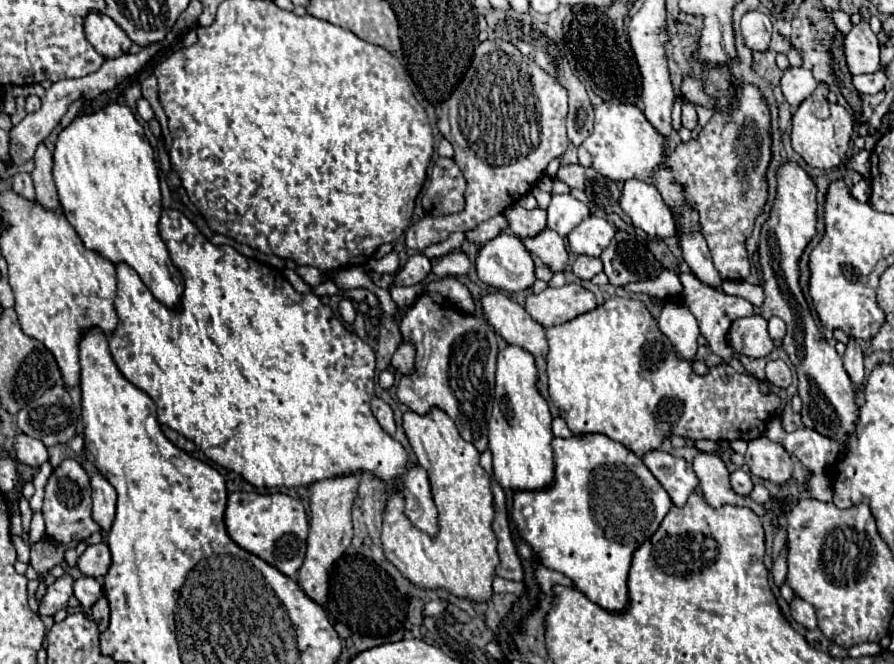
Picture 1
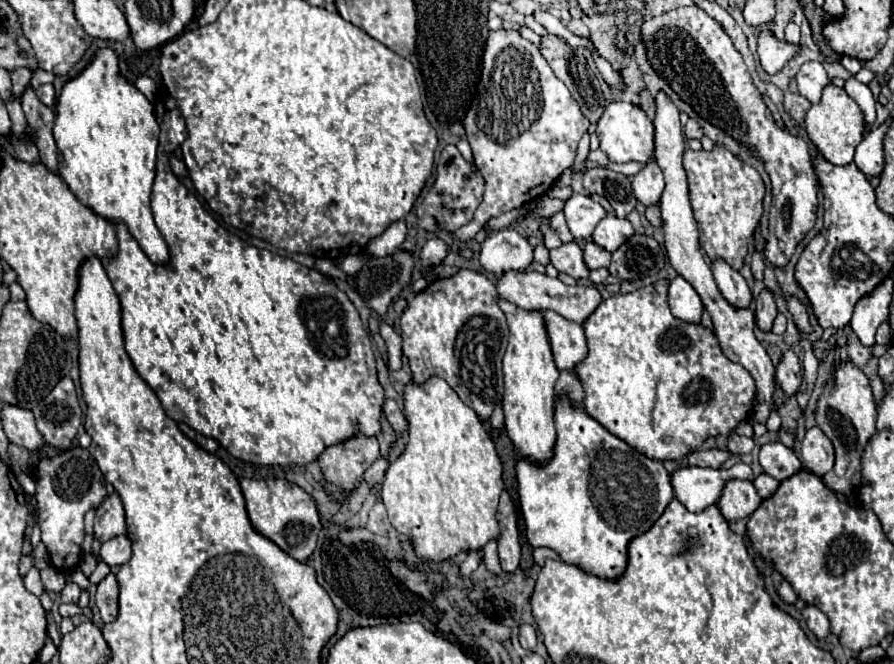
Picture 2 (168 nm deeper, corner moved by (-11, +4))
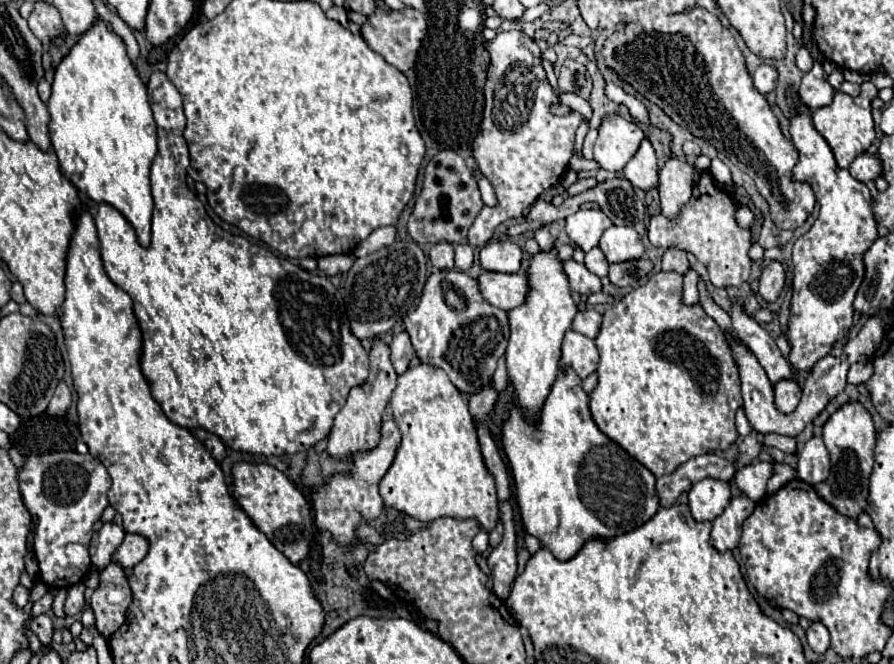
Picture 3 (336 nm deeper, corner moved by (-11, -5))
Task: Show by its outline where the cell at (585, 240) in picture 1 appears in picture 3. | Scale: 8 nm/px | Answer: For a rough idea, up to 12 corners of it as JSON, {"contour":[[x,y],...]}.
{"contour":[[609,227],[601,251],[609,263],[639,259],[641,237],[633,227]]}

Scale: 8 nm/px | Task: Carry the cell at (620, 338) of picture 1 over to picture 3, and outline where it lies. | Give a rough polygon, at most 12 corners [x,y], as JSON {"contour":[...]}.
{"contour":[[683,277],[603,313],[593,421],[655,477],[725,451],[737,365]]}

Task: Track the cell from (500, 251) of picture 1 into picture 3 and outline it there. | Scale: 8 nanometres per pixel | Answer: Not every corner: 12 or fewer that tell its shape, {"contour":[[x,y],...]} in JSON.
{"contour":[[511,241],[487,243],[481,267],[495,273],[517,273],[521,247]]}

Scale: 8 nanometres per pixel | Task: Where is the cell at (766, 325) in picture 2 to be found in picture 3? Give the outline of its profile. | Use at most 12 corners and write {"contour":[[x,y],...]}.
{"contour":[[773,261],[761,273],[759,295],[777,301],[785,271]]}

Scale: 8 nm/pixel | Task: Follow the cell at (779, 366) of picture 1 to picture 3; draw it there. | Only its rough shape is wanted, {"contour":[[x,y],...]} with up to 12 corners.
{"contour":[[793,379],[775,383],[775,405],[793,413],[801,399],[801,387]]}

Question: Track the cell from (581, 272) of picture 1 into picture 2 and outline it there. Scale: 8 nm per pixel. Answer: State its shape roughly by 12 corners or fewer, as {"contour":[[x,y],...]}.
{"contour":[[587,242],[583,248],[589,270],[607,268],[611,254]]}

